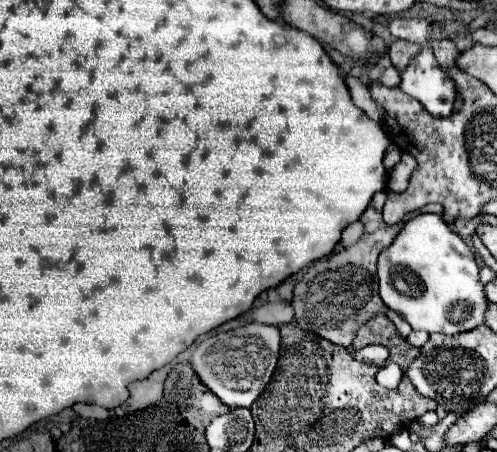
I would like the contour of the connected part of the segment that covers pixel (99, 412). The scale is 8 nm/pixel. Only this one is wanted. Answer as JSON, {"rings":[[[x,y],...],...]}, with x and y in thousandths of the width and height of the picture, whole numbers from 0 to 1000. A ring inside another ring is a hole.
{"rings":[[[151,894],[147,907],[151,907],[151,916],[167,920],[167,925],[187,925],[187,929],[219,925],[219,907],[211,907],[203,898],[191,898],[191,894]]]}

